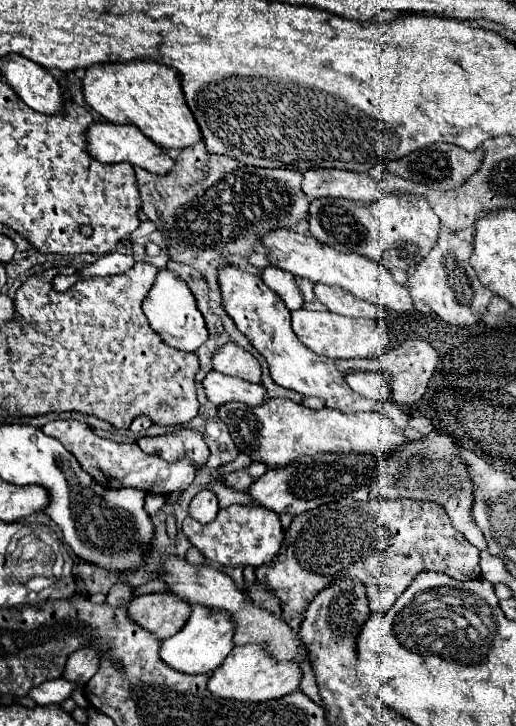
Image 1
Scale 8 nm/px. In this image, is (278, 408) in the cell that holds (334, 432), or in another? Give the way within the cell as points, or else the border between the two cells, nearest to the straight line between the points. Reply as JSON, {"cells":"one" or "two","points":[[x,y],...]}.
{"cells":"one","points":[[304,428]]}

